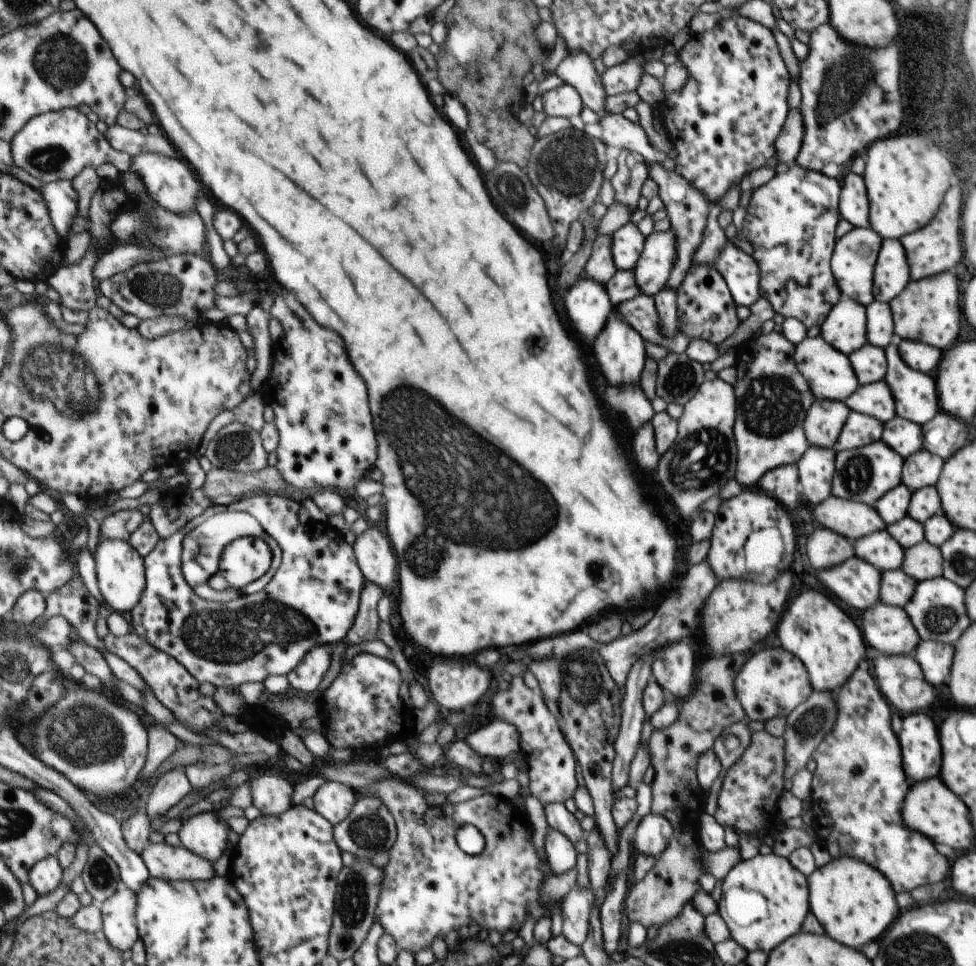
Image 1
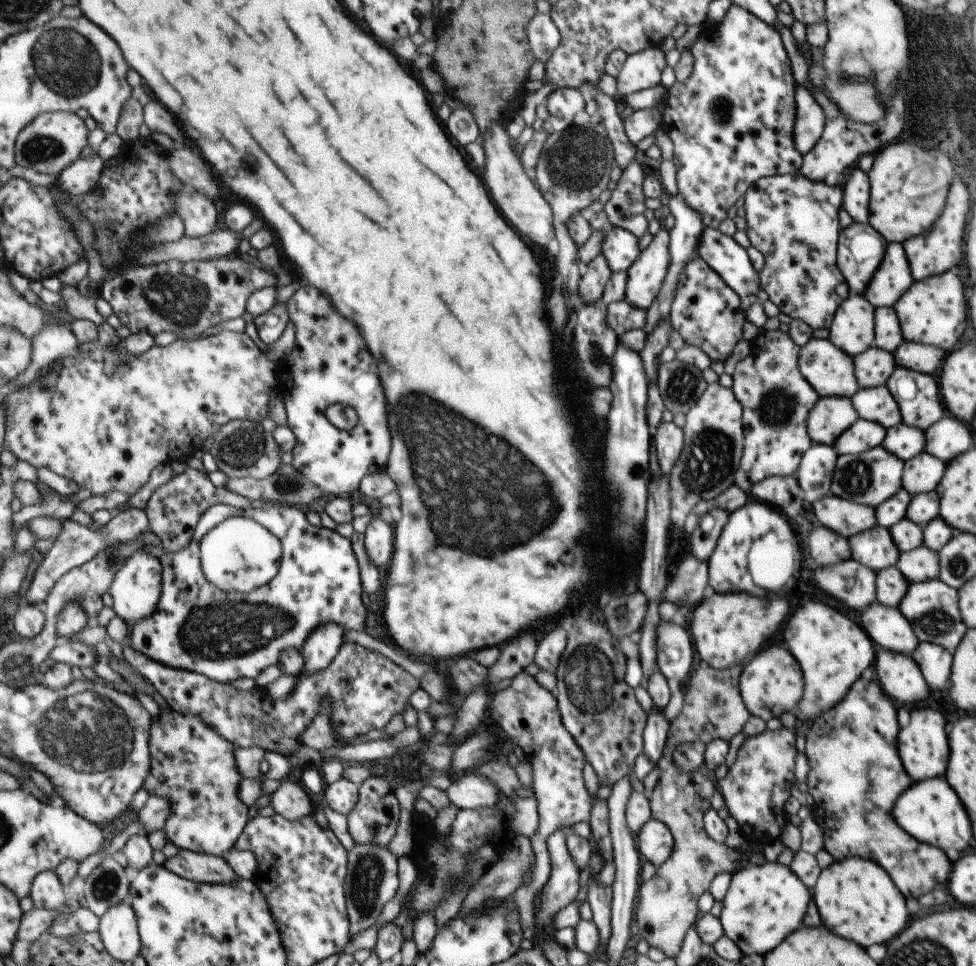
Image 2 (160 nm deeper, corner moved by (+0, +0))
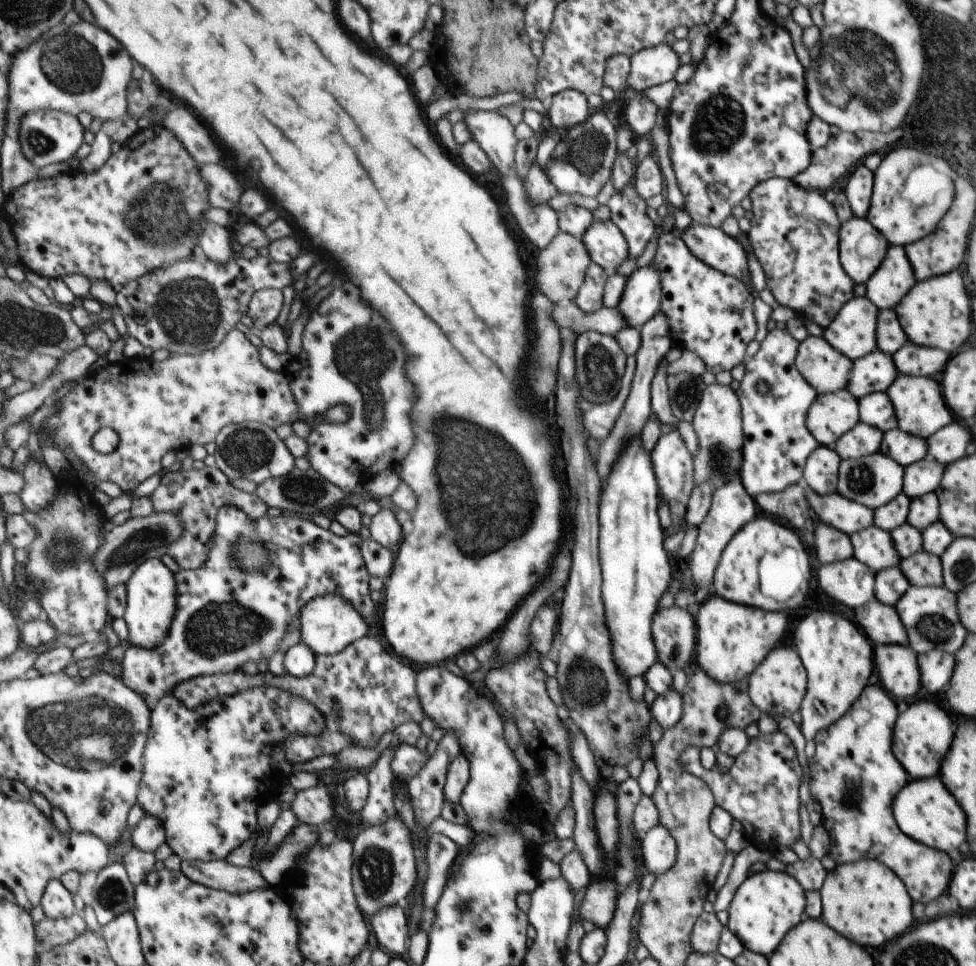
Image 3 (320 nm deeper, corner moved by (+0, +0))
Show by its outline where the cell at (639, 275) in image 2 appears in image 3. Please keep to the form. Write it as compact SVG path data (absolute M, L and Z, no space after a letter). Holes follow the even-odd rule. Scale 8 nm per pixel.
M651 264L631 271L617 310L629 327L641 328L660 310L660 278Z

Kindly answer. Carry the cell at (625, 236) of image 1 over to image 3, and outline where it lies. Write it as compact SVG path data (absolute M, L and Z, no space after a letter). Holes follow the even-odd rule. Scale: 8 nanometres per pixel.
M609 219L592 220L579 239L590 260L607 274L615 274L615 269L629 256L625 236Z

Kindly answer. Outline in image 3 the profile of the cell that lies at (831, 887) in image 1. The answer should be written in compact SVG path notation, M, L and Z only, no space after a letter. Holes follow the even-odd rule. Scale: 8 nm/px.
M861 858L856 862L836 864L833 870L827 872L819 892L821 920L857 944L877 948L911 928L911 900L905 885L878 860Z

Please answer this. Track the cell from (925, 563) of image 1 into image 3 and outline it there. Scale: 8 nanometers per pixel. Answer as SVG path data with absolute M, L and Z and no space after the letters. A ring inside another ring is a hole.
M919 550L907 559L900 559L899 567L911 586L941 587L944 584L940 557Z

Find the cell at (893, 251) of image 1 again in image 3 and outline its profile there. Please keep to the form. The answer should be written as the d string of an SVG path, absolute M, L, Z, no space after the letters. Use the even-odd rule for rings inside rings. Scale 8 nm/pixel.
M888 245L885 256L865 282L865 297L877 308L894 310L916 280L904 248Z

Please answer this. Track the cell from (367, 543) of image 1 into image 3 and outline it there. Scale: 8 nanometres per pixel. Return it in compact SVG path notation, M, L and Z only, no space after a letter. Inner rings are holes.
M381 509L370 518L368 524L370 537L377 544L387 547L391 552L396 553L401 544L401 528L395 520L395 514L389 509Z

